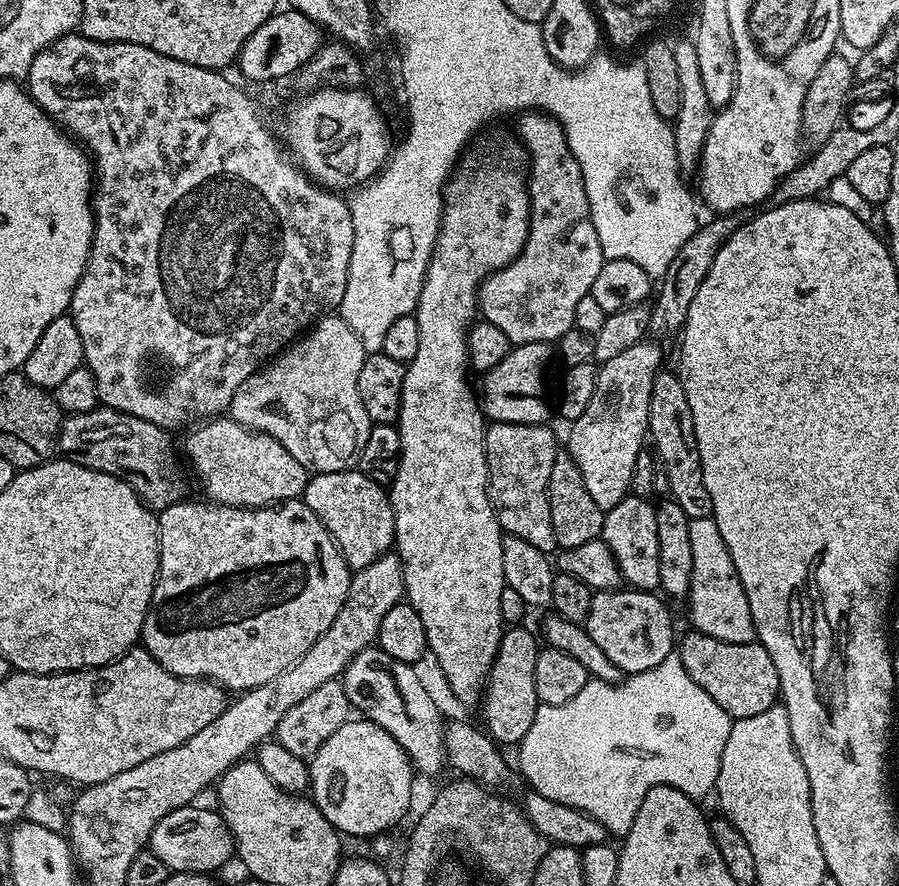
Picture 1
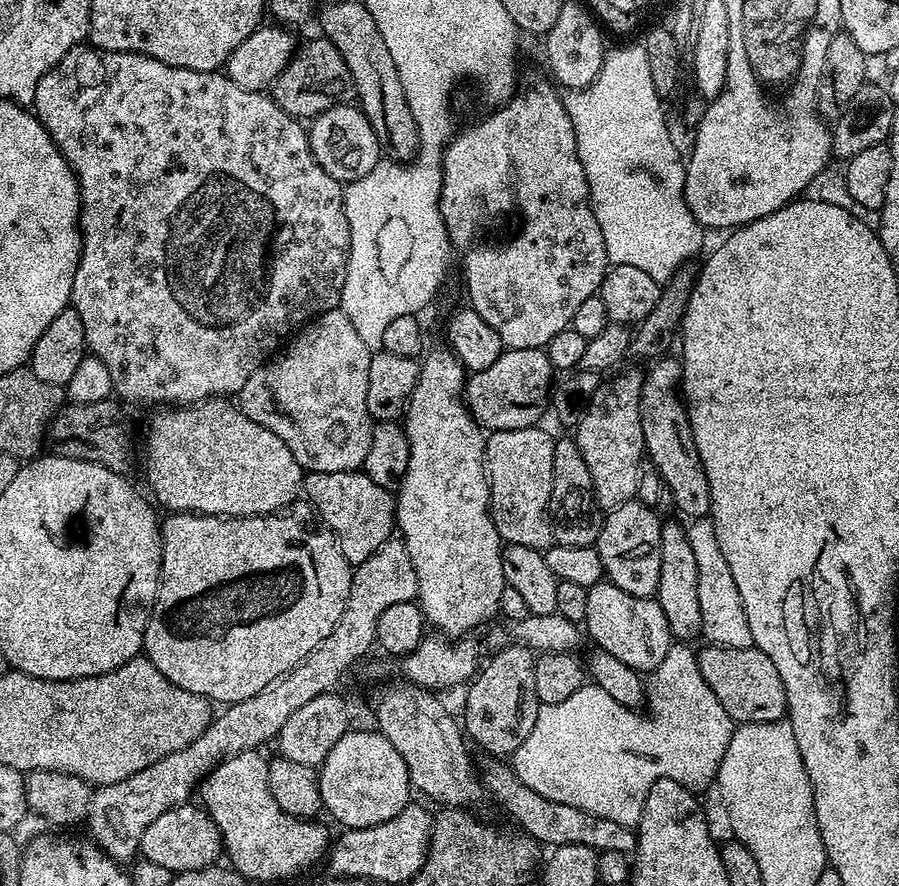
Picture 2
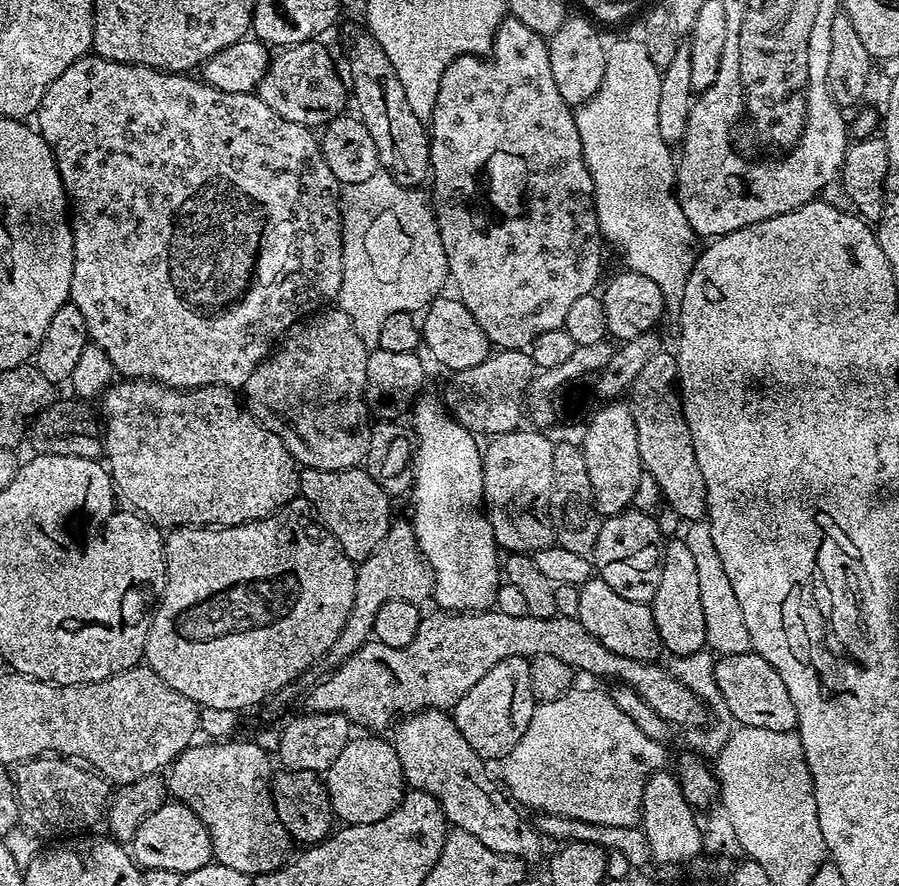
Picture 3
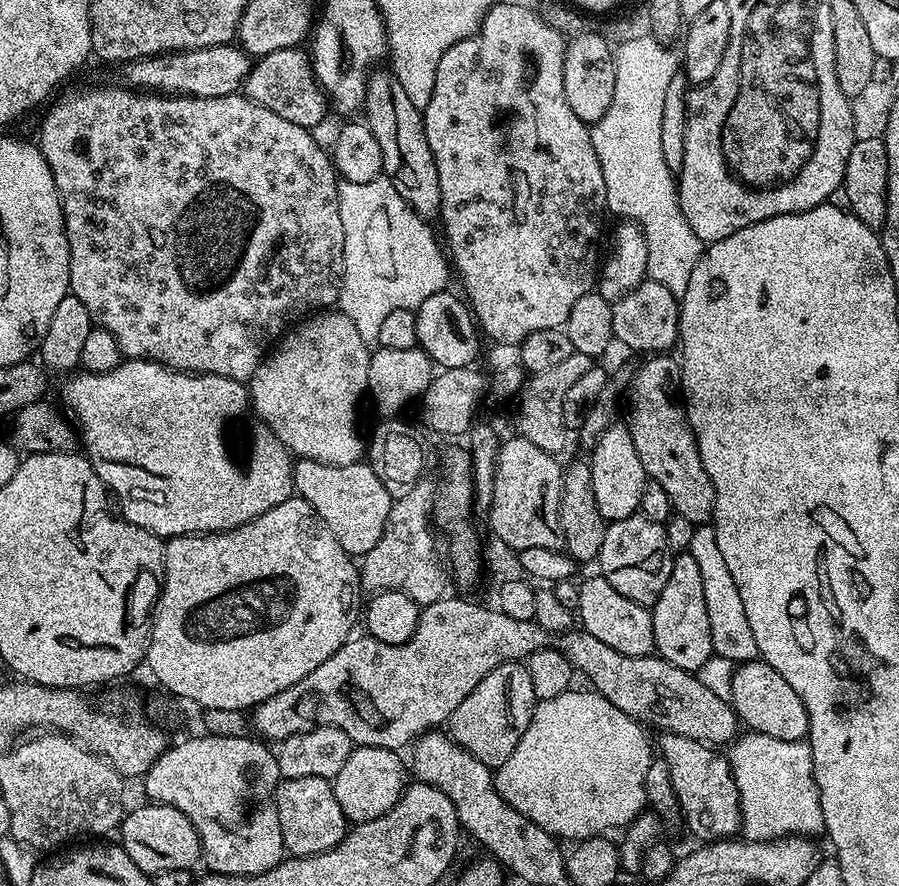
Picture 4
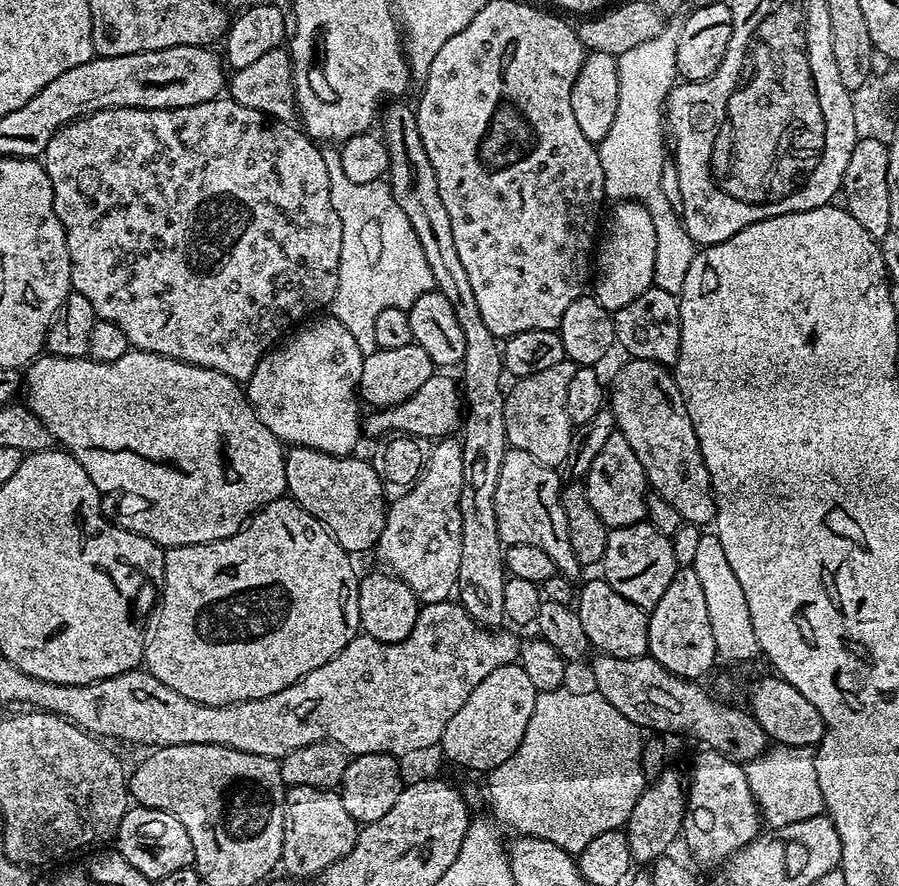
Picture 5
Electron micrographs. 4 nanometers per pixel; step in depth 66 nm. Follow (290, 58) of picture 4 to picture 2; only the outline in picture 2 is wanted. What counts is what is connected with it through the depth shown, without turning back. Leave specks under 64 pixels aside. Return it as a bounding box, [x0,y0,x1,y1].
[270,38,356,118]

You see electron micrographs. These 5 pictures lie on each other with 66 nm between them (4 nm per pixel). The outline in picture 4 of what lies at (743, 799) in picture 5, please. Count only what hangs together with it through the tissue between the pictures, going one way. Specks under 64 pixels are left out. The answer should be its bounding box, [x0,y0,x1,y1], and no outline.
[654,732,741,842]

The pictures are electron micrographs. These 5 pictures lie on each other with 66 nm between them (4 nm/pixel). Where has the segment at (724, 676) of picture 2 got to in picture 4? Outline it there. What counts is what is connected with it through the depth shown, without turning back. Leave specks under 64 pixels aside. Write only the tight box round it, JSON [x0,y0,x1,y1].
[730,659,808,742]

